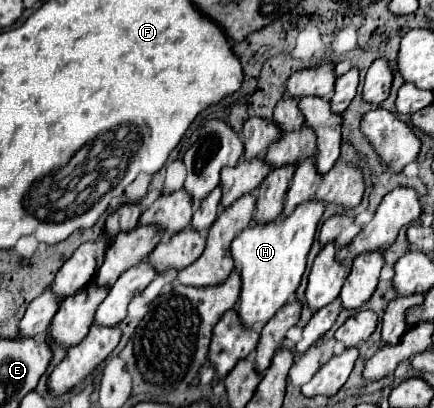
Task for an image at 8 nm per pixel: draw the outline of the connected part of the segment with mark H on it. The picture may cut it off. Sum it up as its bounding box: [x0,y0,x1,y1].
[232,202,324,330]

